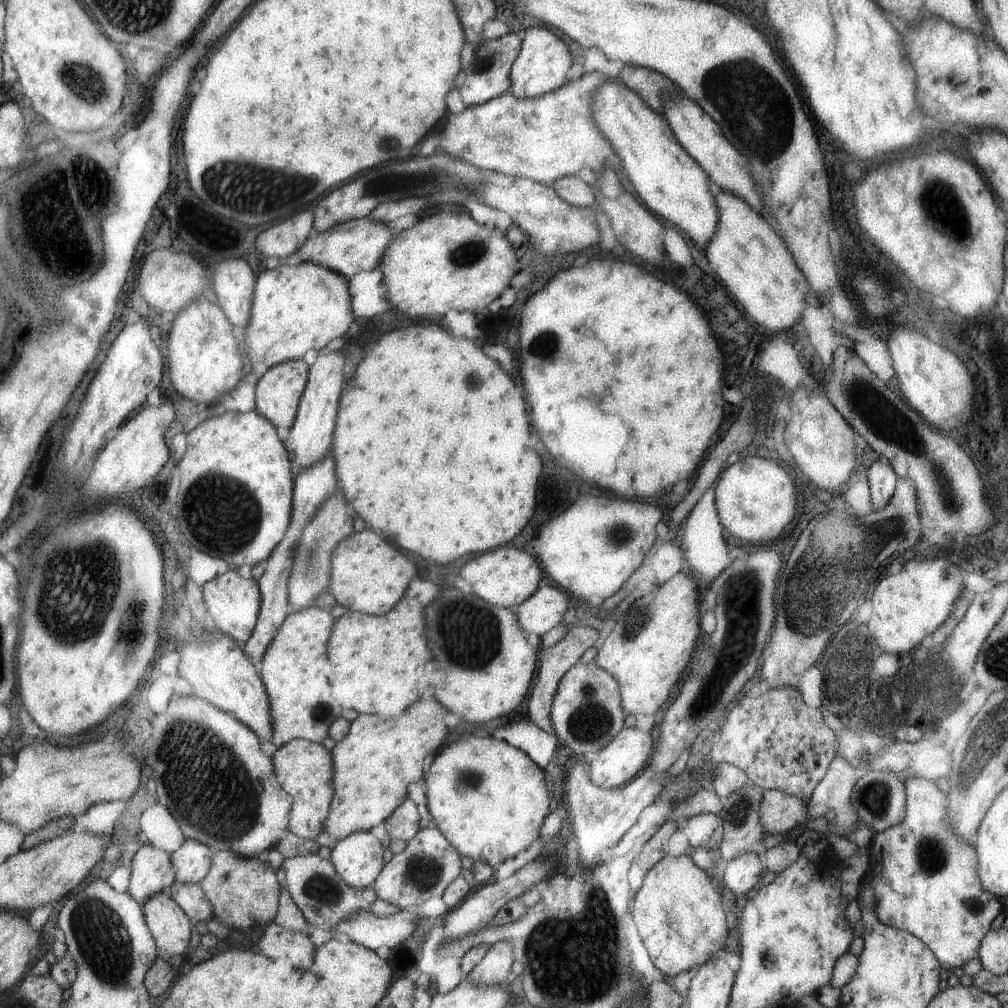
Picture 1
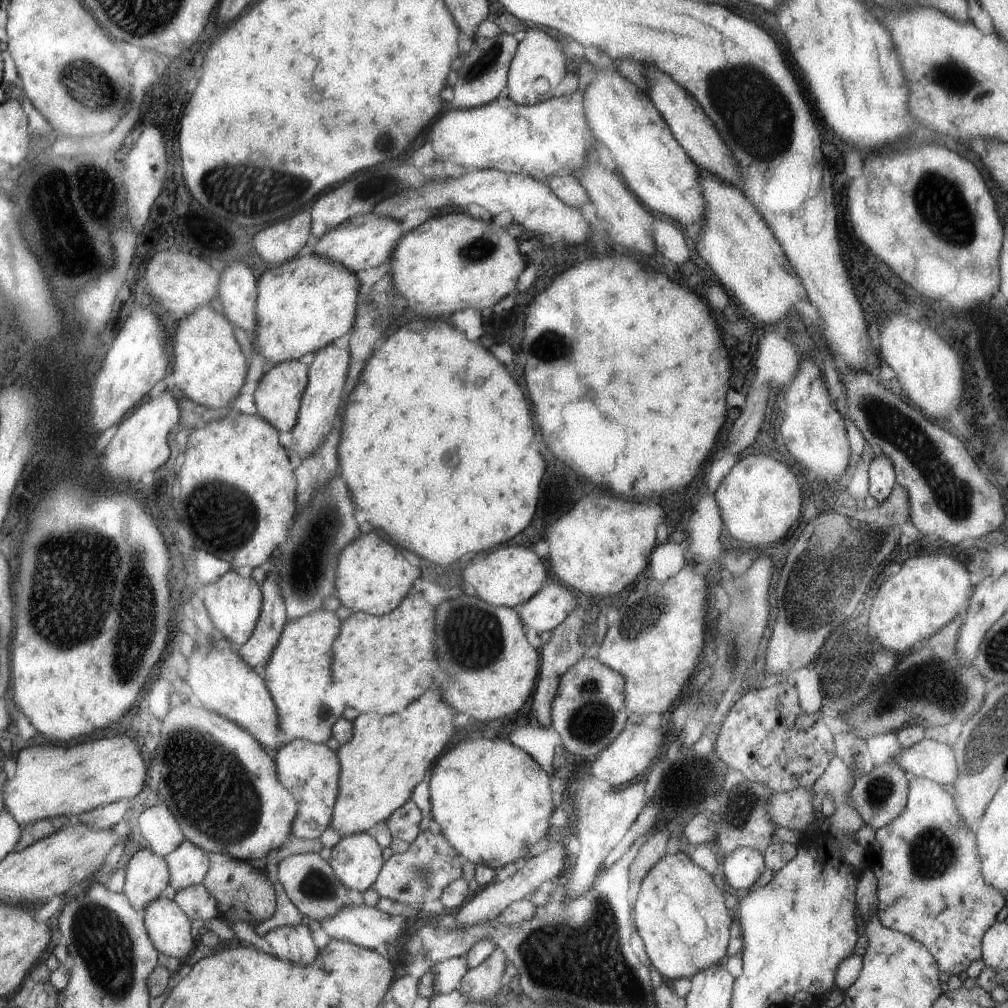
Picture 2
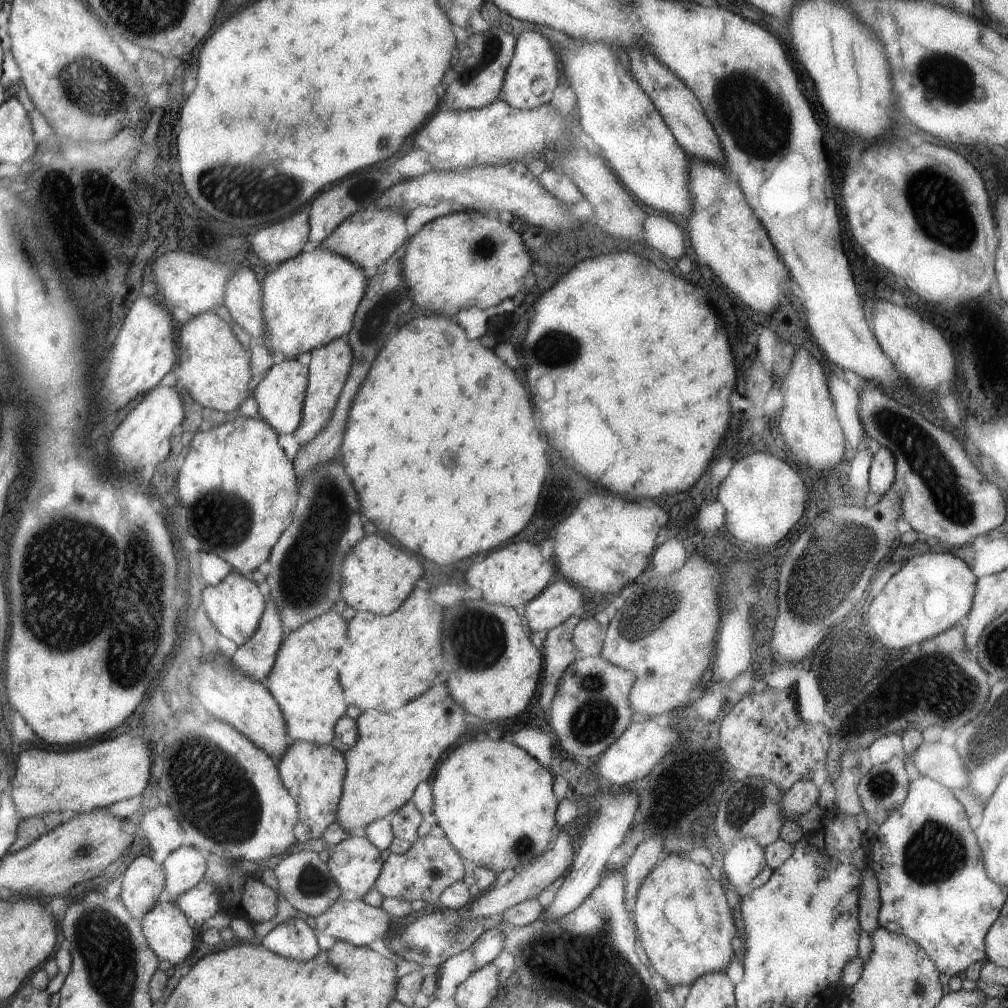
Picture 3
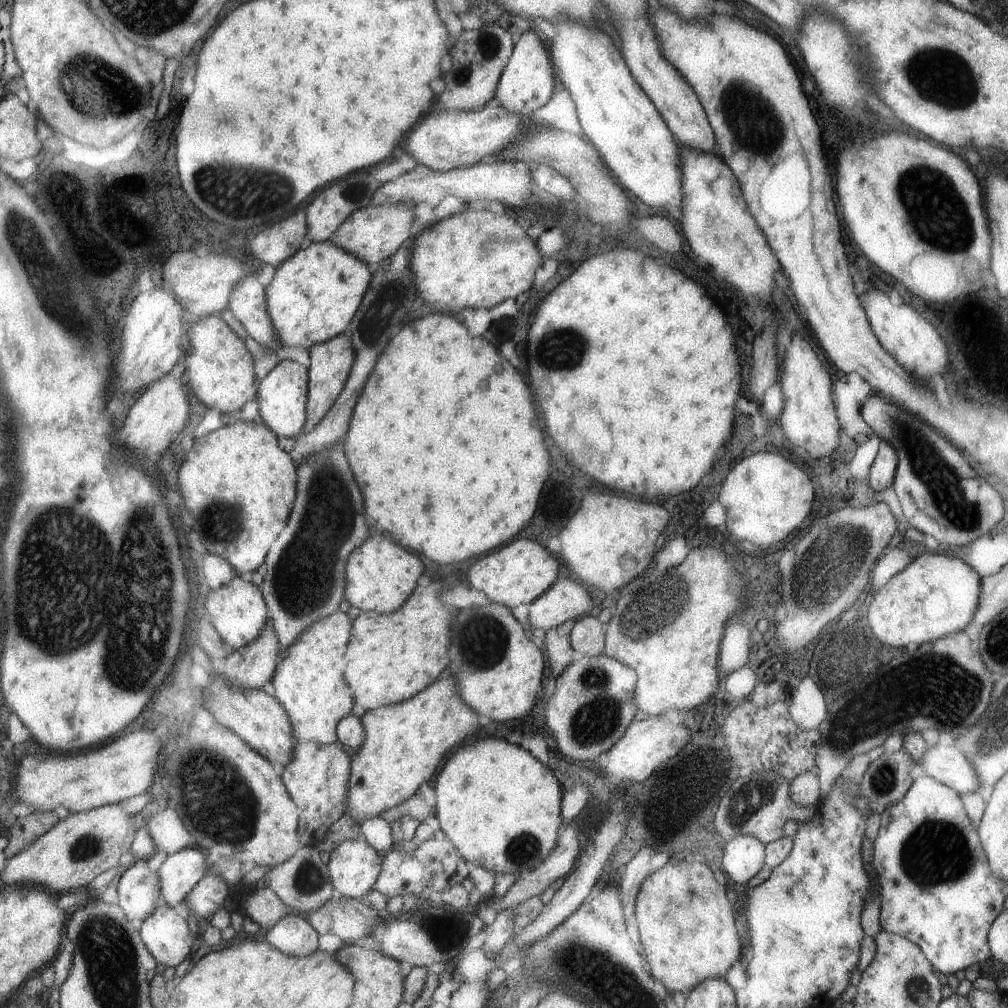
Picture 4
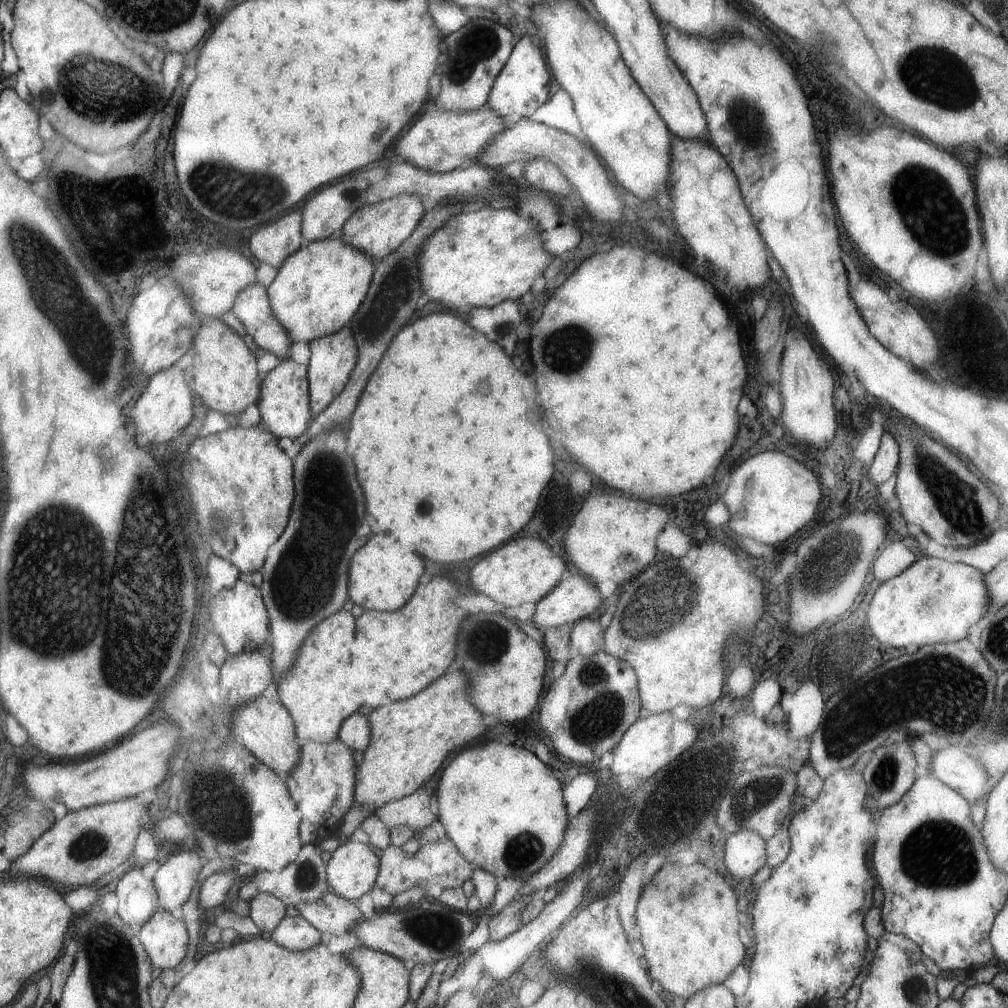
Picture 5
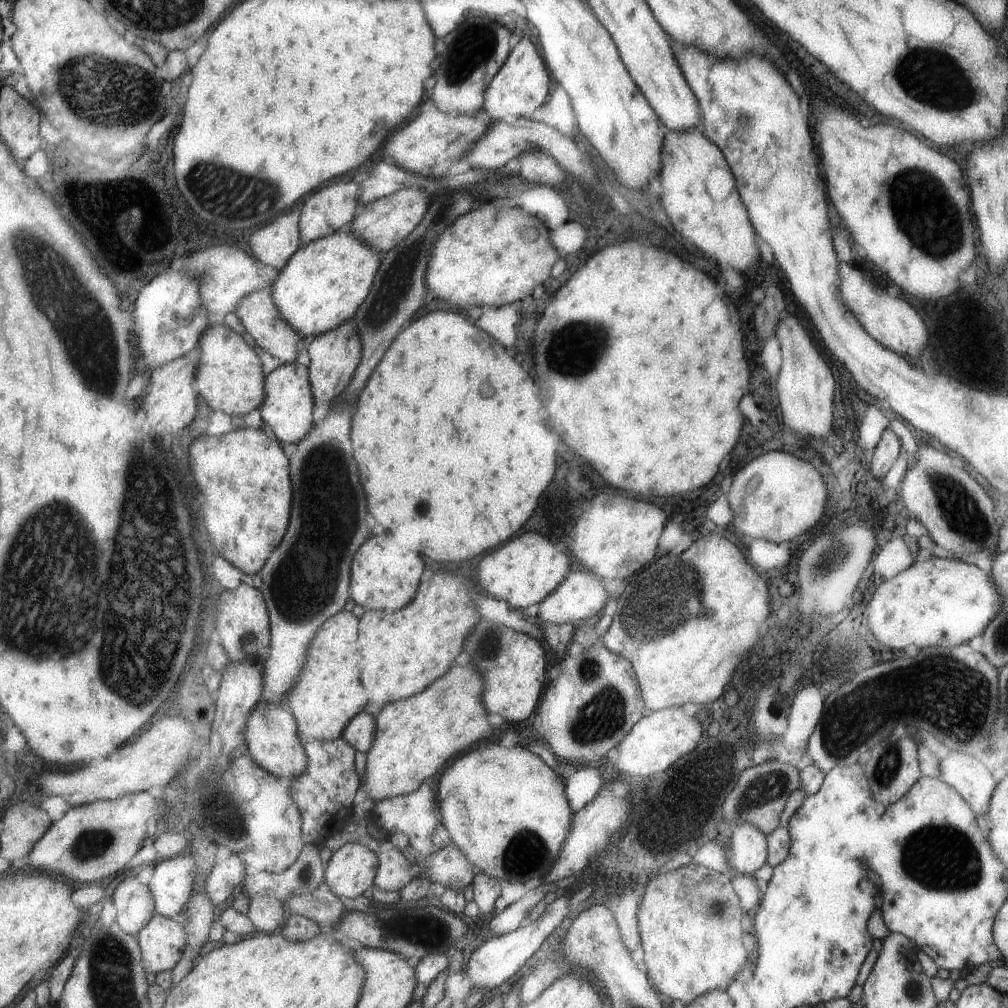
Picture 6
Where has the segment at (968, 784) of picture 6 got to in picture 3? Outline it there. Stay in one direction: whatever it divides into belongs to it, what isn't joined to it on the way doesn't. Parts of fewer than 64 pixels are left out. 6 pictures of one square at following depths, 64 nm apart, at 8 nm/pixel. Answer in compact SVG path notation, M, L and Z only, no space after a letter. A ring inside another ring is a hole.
M923 742L905 762L911 762L915 770L931 778L947 788L963 788L965 786L965 768L961 756L957 756L955 748L949 748L941 742Z

